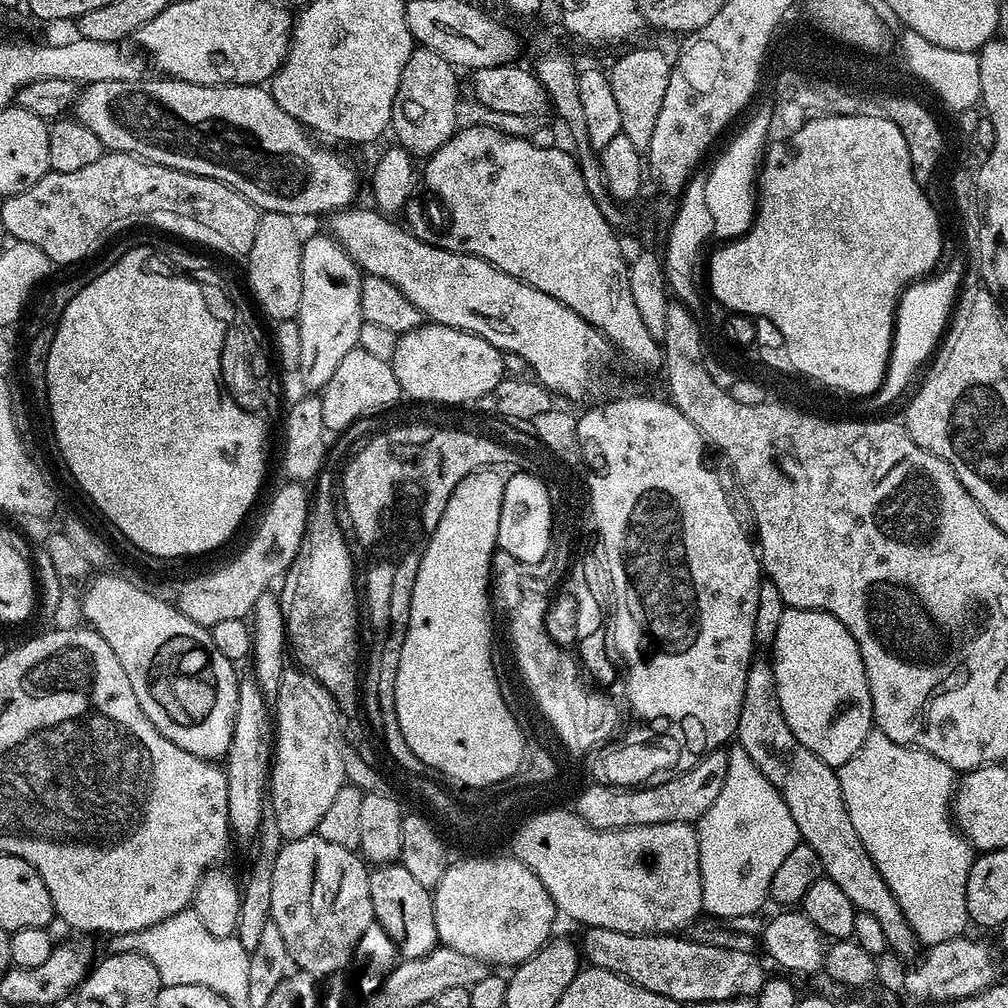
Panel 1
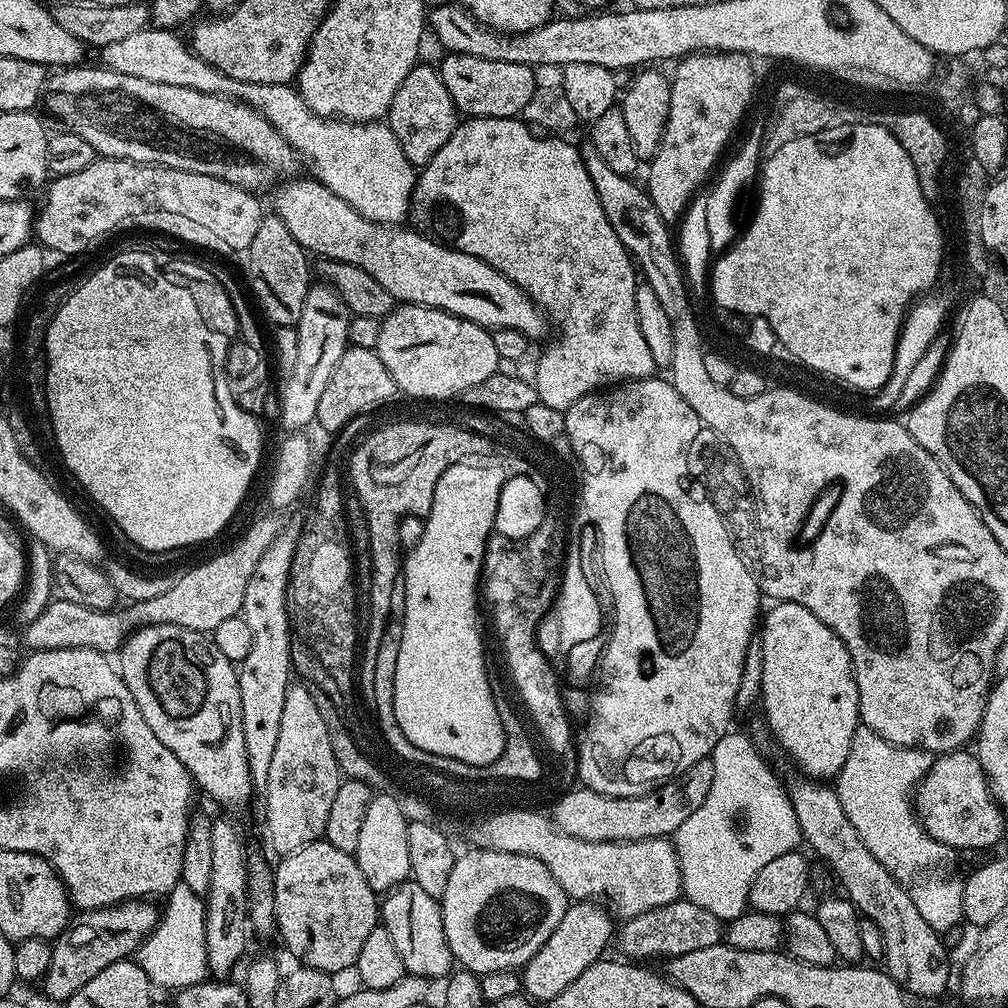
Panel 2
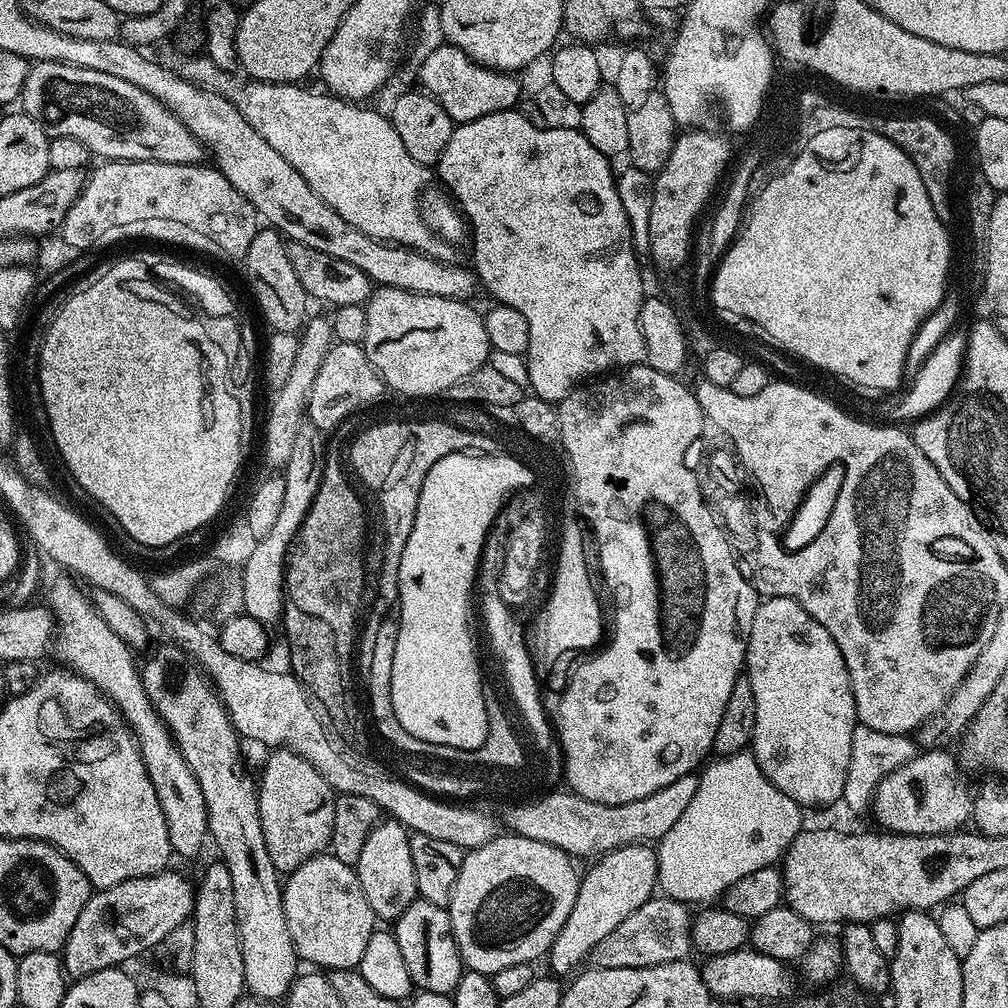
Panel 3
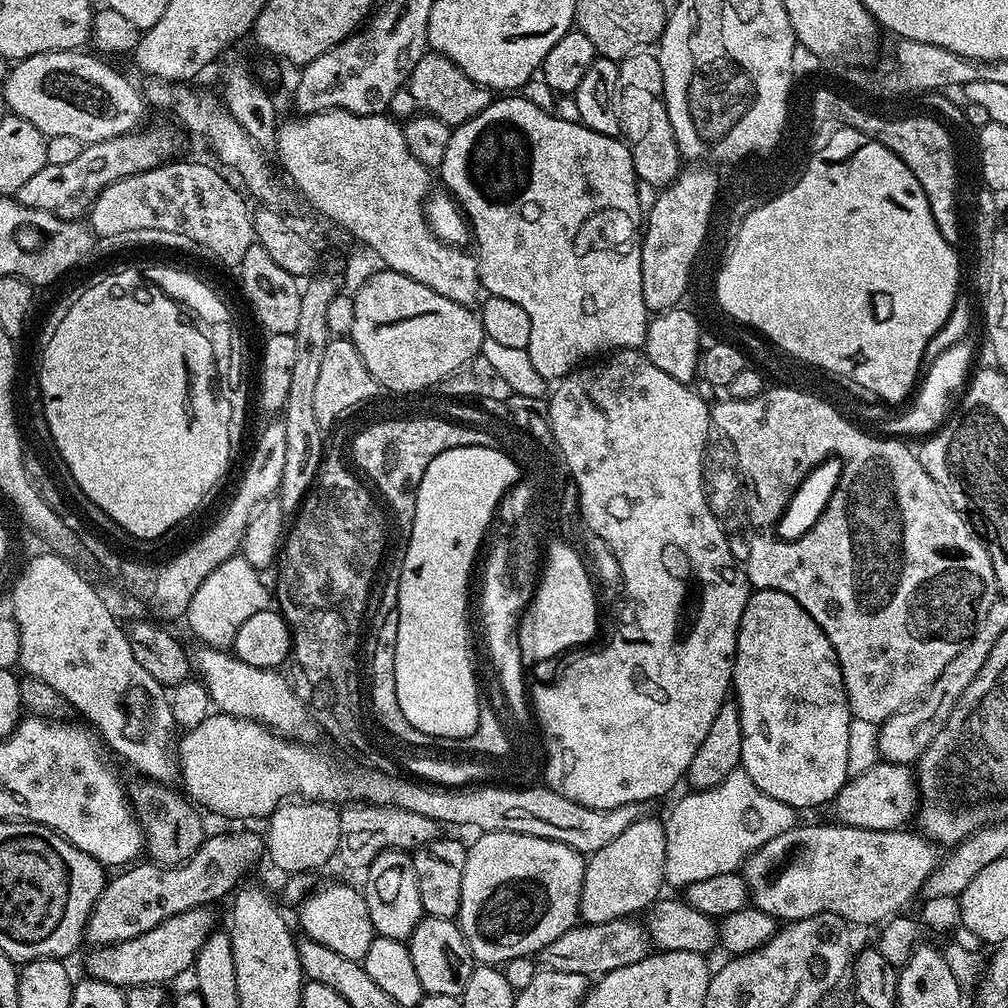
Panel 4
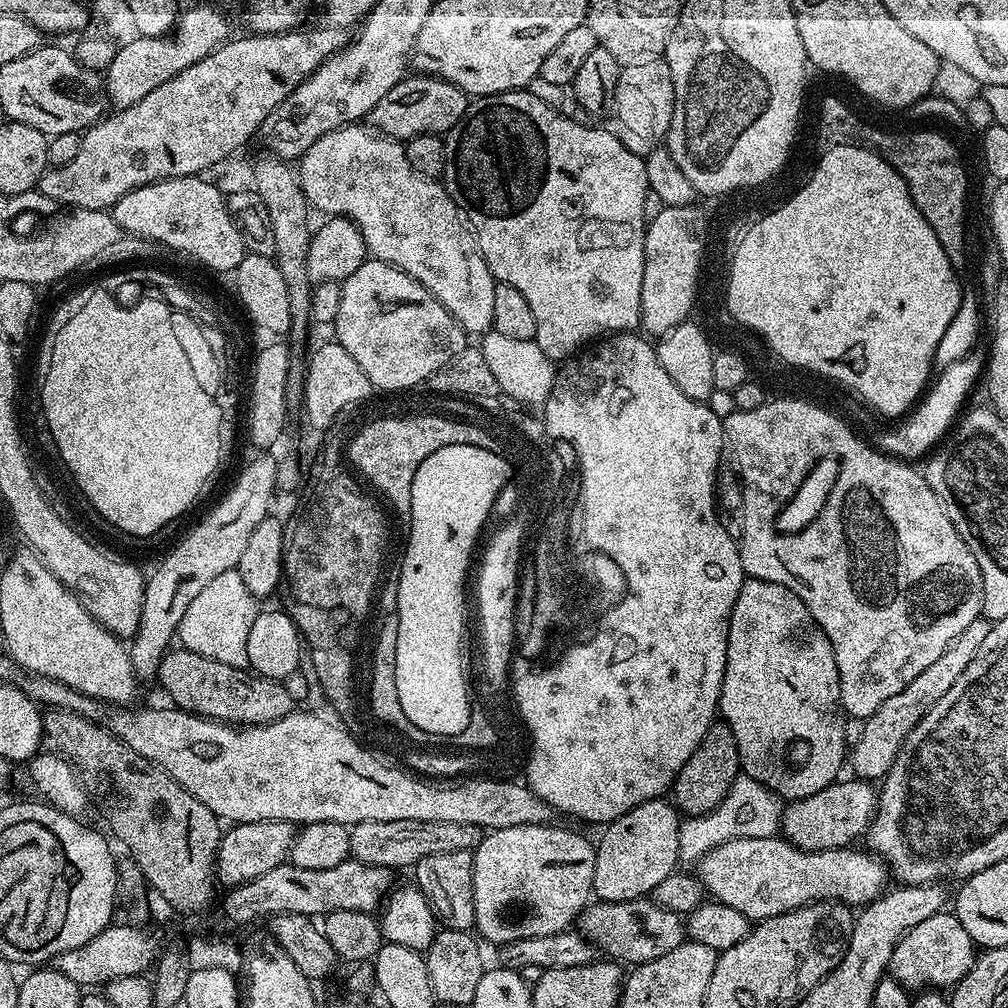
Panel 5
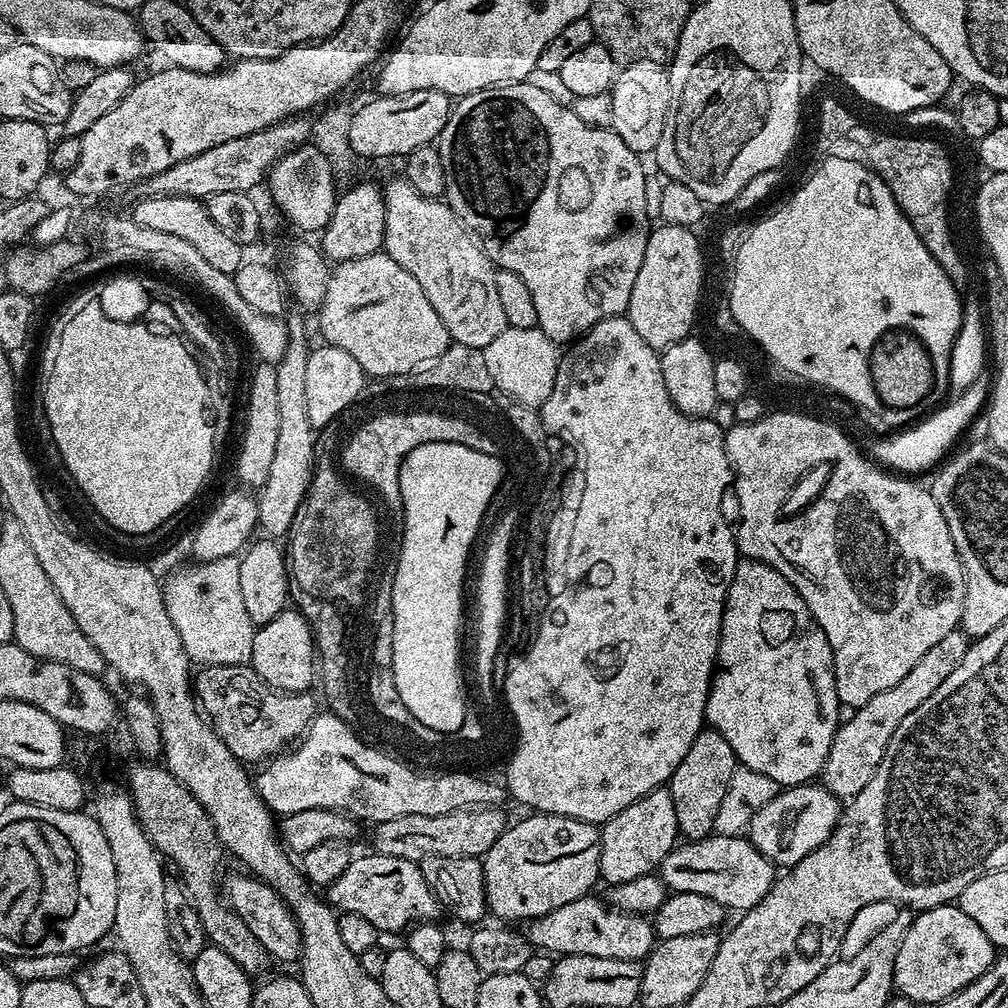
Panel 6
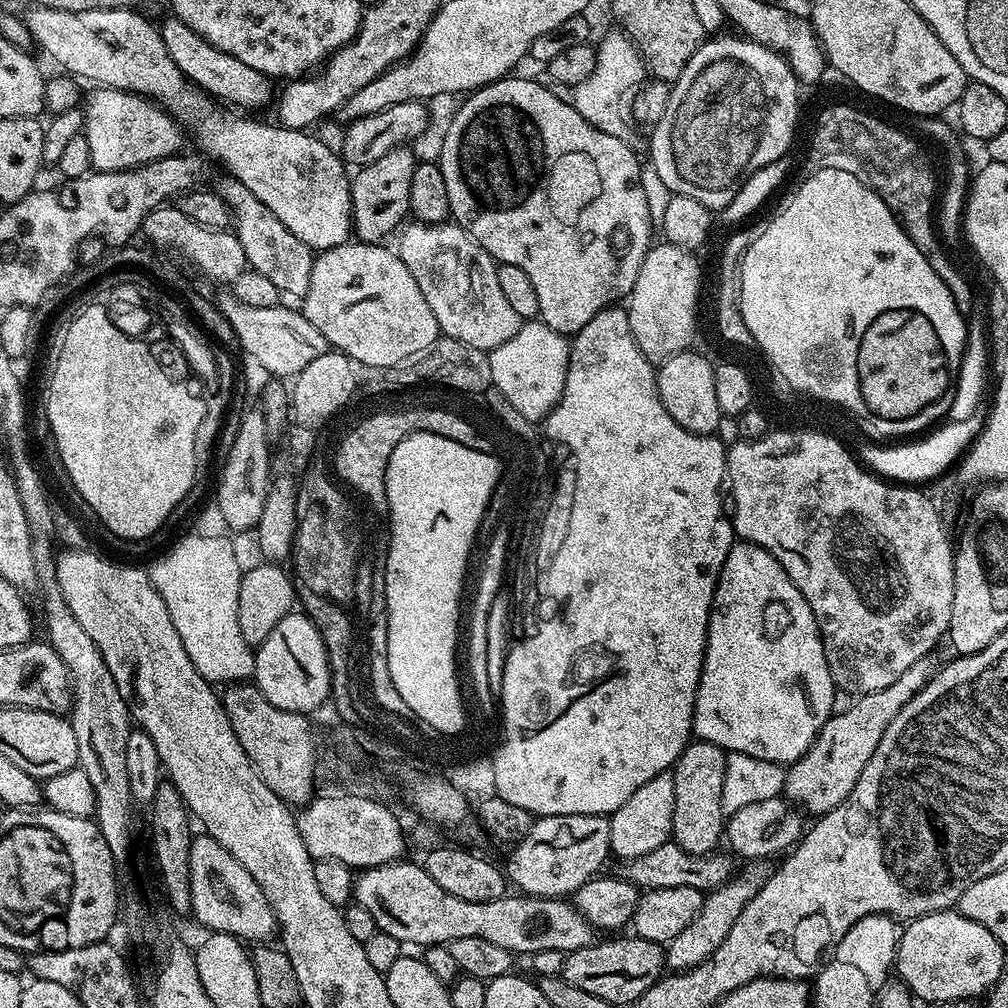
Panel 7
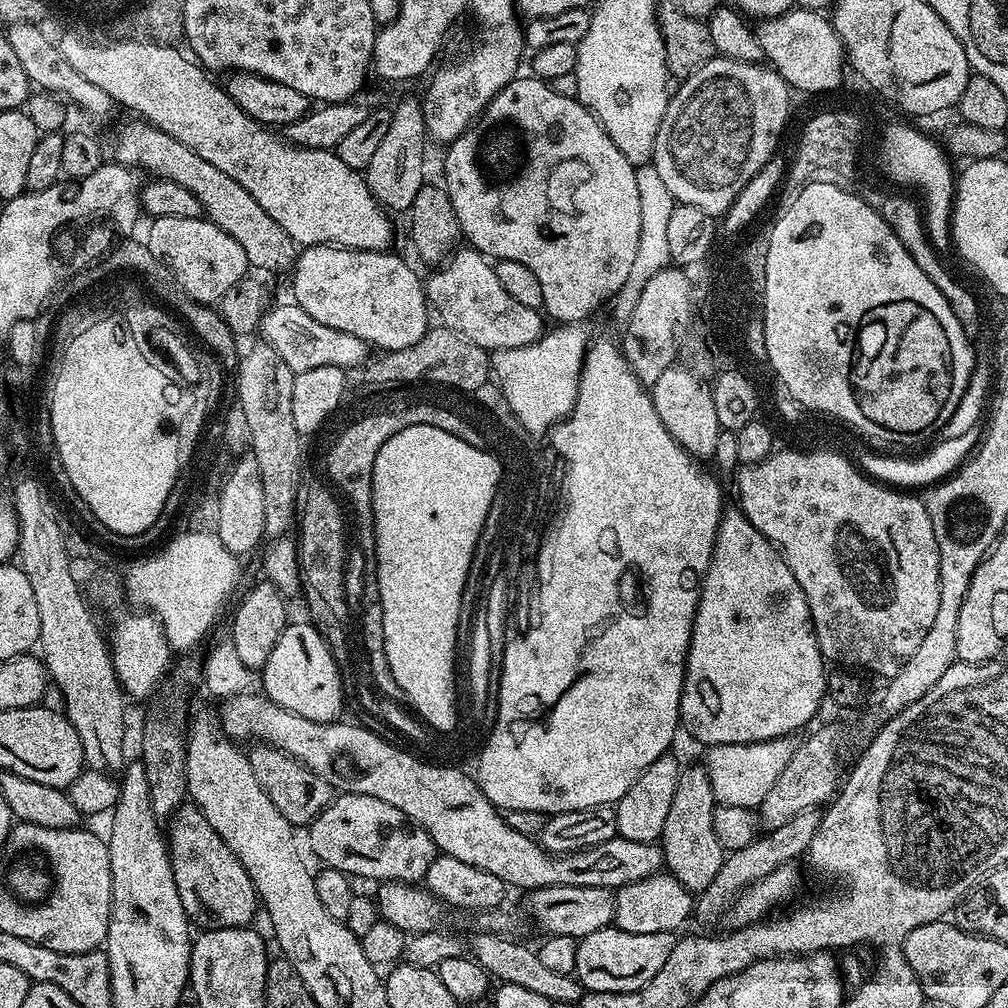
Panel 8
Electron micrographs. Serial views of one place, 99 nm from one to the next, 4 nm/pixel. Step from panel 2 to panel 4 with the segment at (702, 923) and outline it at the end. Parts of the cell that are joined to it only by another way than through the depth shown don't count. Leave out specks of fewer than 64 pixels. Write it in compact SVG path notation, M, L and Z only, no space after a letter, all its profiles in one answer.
M632 918L611 920L605 924L577 923L562 938L550 942L538 954L538 960L544 968L553 968L559 972L582 974L589 978L599 978L610 974L610 970L622 970L634 966L650 954L650 937L643 927L636 925Z

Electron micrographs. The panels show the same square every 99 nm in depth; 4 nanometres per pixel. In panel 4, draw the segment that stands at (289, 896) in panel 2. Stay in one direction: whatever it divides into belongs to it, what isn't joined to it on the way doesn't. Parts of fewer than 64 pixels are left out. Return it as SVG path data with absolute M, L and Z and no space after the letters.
M328 884L325 888L319 888L299 905L303 935L337 951L344 958L363 961L366 950L370 950L370 942L377 935L370 922L370 910L366 910L363 891L348 884Z

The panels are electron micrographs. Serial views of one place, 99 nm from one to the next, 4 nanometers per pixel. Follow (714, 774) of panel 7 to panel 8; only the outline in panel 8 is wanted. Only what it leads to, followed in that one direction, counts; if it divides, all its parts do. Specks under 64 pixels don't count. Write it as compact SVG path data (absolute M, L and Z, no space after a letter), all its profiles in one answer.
M703 766L685 767L678 778L674 803L670 805L666 826L662 826L658 843L664 852L664 868L668 875L693 894L706 890L706 886L714 882L714 874L722 870L726 853L718 842L718 834L714 834L714 810L717 806L714 790L710 786L708 769Z

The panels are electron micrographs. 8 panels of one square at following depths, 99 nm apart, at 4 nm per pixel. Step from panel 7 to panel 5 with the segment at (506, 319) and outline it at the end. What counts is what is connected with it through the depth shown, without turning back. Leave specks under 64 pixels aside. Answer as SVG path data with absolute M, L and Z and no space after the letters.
M357 122L347 124L318 138L298 161L298 179L304 197L313 209L325 212L325 217L347 216L362 234L369 253L383 264L393 264L419 284L453 316L465 333L484 334L492 328L494 290L498 281L486 266L476 241L476 234L462 219L459 206L452 201L439 179L420 176L410 166L404 144L382 132Z

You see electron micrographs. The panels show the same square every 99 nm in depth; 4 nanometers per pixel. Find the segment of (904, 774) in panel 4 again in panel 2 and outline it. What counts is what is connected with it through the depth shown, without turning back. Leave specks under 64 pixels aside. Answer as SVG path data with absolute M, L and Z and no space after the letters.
M971 751L946 752L937 755L930 770L916 786L916 814L924 830L948 848L992 848L1004 836L1005 809L996 802L992 787Z

